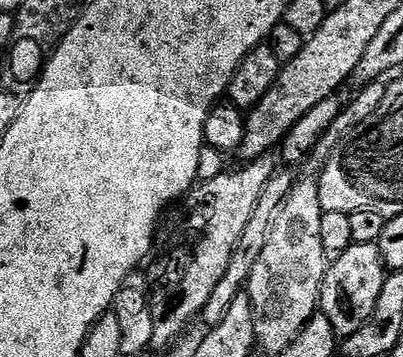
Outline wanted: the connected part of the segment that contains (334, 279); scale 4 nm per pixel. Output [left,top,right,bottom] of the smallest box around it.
[319,242,387,339]

